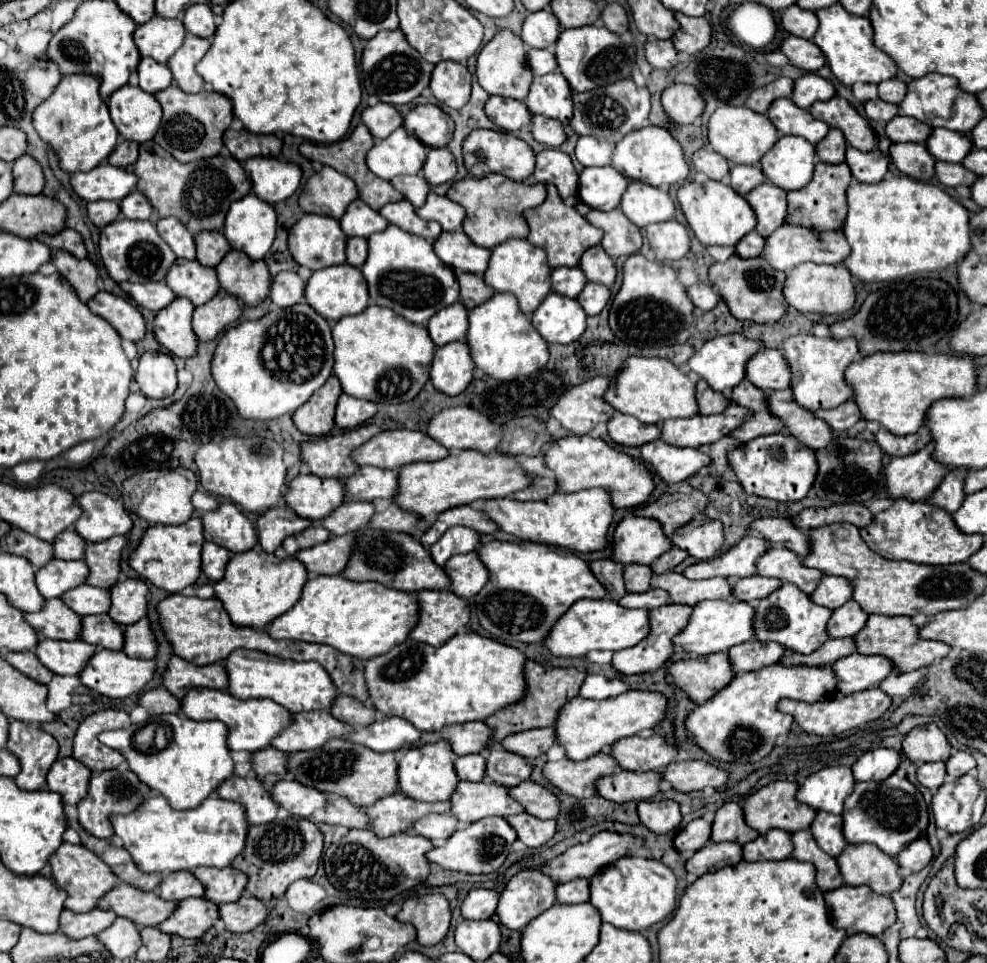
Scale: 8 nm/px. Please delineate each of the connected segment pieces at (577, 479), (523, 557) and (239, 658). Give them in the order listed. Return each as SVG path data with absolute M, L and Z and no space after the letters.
M572 434L566 438L554 440L544 454L544 462L554 472L554 480L558 482L560 492L602 488L610 494L614 508L632 508L632 506L644 504L654 490L652 474L642 462L632 460L630 456L622 452L616 452L612 446L608 446L600 438Z
M492 540L478 548L490 578L476 596L480 626L502 642L542 642L554 622L582 598L600 600L606 588L594 578L588 564L572 552L534 542Z
M234 650L234 654L224 660L224 668L228 674L228 692L232 696L244 700L270 698L288 712L330 710L336 698L336 688L318 662L294 662L256 650Z

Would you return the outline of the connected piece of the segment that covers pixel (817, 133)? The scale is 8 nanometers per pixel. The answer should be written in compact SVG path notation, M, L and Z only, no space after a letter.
M778 98L772 102L768 116L774 126L778 126L780 134L802 136L812 144L818 144L830 130L830 126L822 120L816 120L808 114L808 110L798 108L790 98Z

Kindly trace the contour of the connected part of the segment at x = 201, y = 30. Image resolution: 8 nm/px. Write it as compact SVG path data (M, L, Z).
M192 4L184 12L182 22L190 34L196 34L200 38L210 38L216 32L214 14L212 14L208 4Z

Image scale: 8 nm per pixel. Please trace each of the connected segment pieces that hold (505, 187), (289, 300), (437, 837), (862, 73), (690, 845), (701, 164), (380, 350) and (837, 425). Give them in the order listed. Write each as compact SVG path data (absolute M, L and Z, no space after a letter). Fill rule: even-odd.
M488 174L486 178L468 176L460 182L454 182L454 186L450 186L448 190L448 196L466 208L464 232L468 234L468 238L482 248L494 248L506 242L508 238L528 236L528 224L522 212L544 202L546 186L544 184L528 186L524 182L514 182L502 174Z
M280 272L272 280L270 298L276 306L288 308L288 306L294 306L302 300L304 288L306 288L306 284L296 272Z
M428 814L414 824L414 834L432 840L435 847L444 846L446 838L458 828L458 820L450 814Z
M840 4L822 8L816 12L820 26L814 34L814 44L826 54L828 66L832 68L834 76L842 84L856 84L856 82L872 82L880 84L896 76L898 66L884 50L874 44L874 28L866 16L856 16L846 12Z
M702 818L692 820L686 828L682 828L676 838L674 838L674 846L684 852L684 850L700 850L702 846L706 846L706 842L710 842L710 834L712 834L712 822L706 822Z
M702 148L694 154L692 160L694 160L696 170L704 172L710 180L724 180L728 176L728 170L730 170L728 160L716 152L708 152Z
M368 306L356 316L344 316L332 328L332 338L336 344L334 350L334 374L342 384L342 390L354 398L370 400L376 404L400 404L412 400L430 378L430 366L434 358L434 342L426 326L412 326L400 314L394 314L390 308Z
M852 400L840 404L832 410L818 410L818 412L814 412L814 416L822 418L834 432L842 432L842 430L854 426L856 422L860 422L860 410Z

